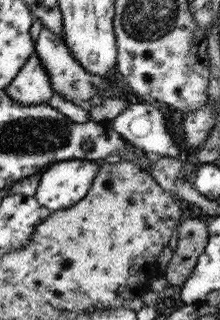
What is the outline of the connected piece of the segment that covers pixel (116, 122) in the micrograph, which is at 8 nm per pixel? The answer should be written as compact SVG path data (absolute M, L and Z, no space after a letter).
M129 101L121 114L117 115L111 124L107 124L113 131L132 146L149 152L177 158L179 145L171 137L163 113L141 101Z

